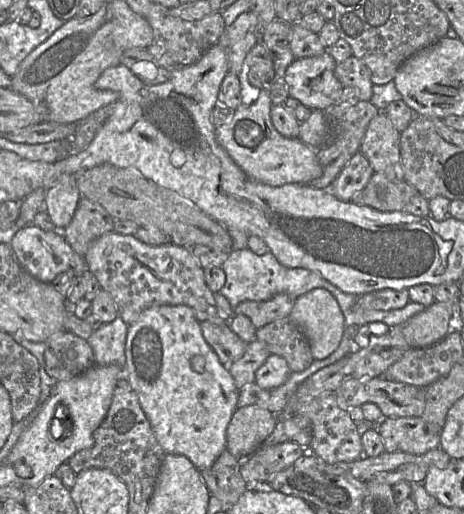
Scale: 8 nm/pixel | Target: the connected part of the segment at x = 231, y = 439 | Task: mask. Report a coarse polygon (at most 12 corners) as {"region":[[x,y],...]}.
{"region":[[257,405],[238,407],[226,449],[251,455],[272,433],[276,418]]}

